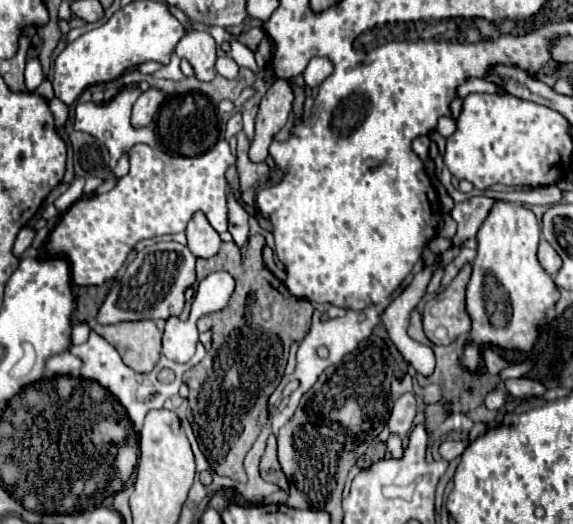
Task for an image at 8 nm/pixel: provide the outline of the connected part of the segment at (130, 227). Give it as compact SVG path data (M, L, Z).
M225 139L217 141L209 153L201 157L173 157L149 145L133 145L129 149L129 173L117 181L117 185L103 195L89 195L73 203L61 217L61 221L51 229L45 251L51 257L67 257L71 265L71 279L75 285L103 285L113 279L123 267L127 255L143 239L153 239L161 235L175 235L185 231L189 219L201 211L217 233L227 231L227 181L225 171L235 165L235 157L229 151Z

